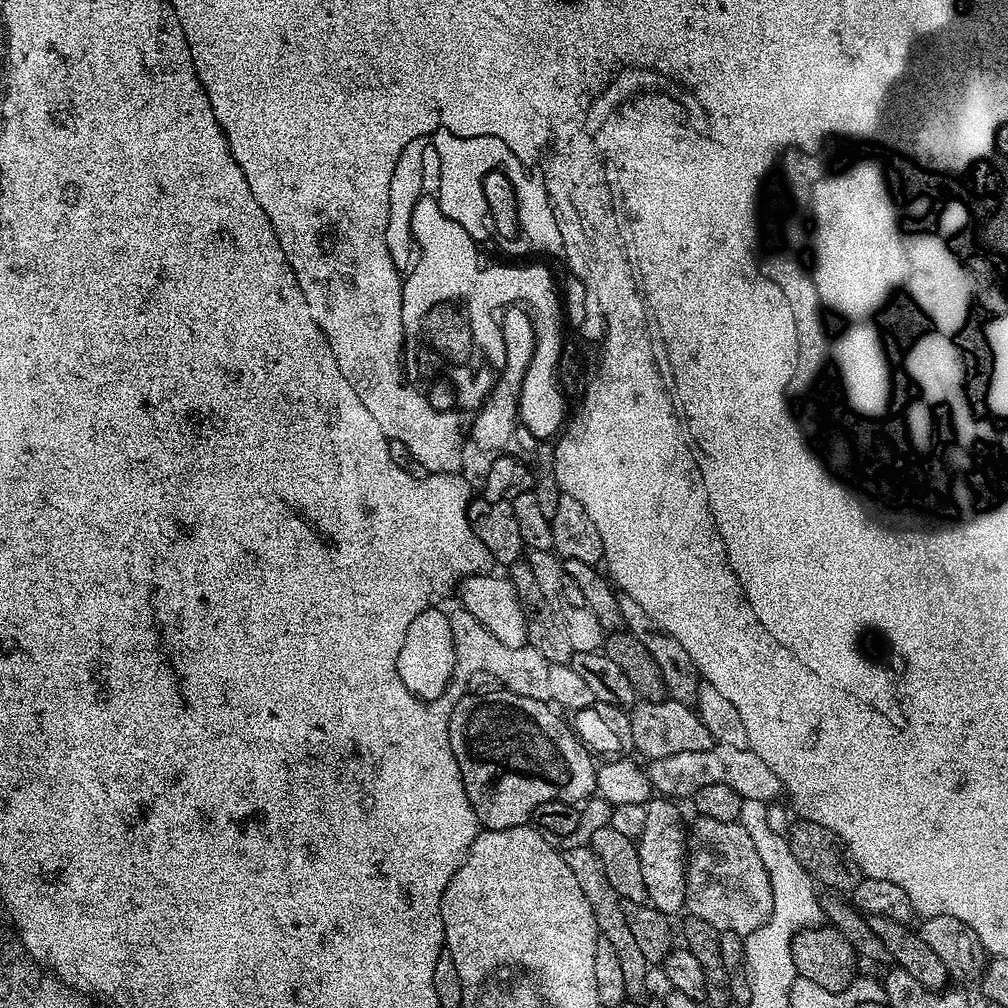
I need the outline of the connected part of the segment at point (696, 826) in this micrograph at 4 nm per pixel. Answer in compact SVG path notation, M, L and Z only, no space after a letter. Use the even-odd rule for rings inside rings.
M697 815L688 828L688 866L686 882L685 909L691 916L710 922L710 926L719 928L721 932L737 932L746 937L758 926L768 921L772 908L771 880L767 870L762 866L762 858L758 858L758 850L754 850L754 842L750 842L750 834L738 822L723 824L707 820Z

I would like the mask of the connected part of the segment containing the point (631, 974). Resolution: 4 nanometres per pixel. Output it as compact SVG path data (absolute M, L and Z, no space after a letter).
M591 846L570 849L564 852L564 860L570 866L570 870L574 870L574 878L578 878L578 886L582 886L582 894L586 894L586 902L590 902L590 910L594 910L597 930L606 937L610 946L614 946L618 954L622 975L626 981L626 994L629 998L642 995L648 988L650 965L646 962L646 958L642 958L642 949L638 947L638 942L630 931L630 925L626 923L624 901L606 879L606 870L602 870L602 862L598 862L598 854L594 854Z

